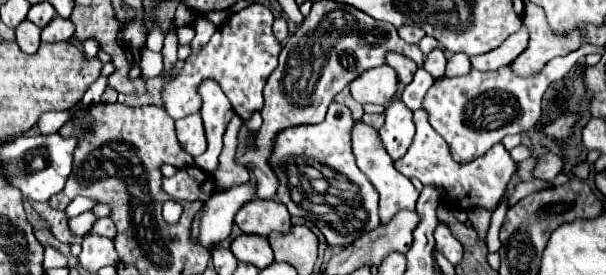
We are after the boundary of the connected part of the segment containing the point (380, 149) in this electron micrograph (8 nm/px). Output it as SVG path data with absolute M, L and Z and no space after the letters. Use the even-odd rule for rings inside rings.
M355 121L353 133L351 133L351 145L353 145L353 155L355 155L355 161L357 161L357 167L367 175L367 179L373 183L373 187L379 193L379 217L381 217L381 223L387 223L395 213L399 213L401 210L415 210L419 191L415 189L409 179L405 179L393 167L393 161L387 155L383 143L381 143L379 131L365 125L363 121Z

